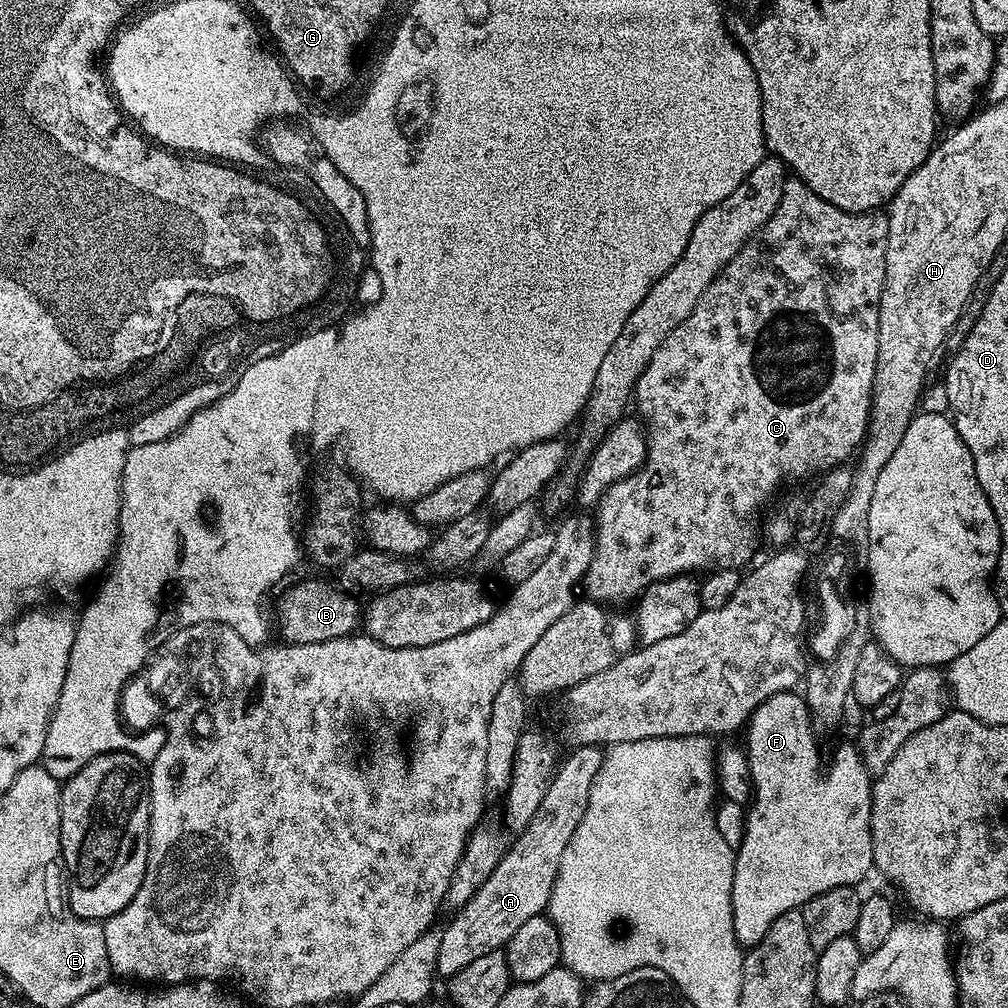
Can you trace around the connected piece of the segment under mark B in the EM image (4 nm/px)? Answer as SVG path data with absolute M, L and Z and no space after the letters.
M304 580L281 598L280 605L276 608L276 620L280 623L280 632L288 644L330 642L351 636L361 627L362 604L356 601L359 599L335 583L332 584L327 584L324 580Z

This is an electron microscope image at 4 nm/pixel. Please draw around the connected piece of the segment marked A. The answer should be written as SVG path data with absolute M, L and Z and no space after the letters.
M576 746L573 749L557 767L548 784L546 798L542 798L542 806L538 806L534 818L524 831L511 841L494 874L486 878L470 902L466 902L453 915L456 917L445 926L444 932L439 933L437 977L451 978L458 974L458 970L466 970L470 962L482 958L482 954L501 951L519 928L547 909L562 854L566 846L570 846L570 838L574 838L574 830L578 830L582 814L586 814L590 786L594 786L594 778L604 761L604 752L599 747Z

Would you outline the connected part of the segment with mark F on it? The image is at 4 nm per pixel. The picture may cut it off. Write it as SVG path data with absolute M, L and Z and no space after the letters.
M795 691L779 692L764 700L752 711L752 718L746 725L748 732L748 744L746 751L748 754L748 763L746 765L747 775L750 777L753 786L752 801L747 809L746 834L742 838L742 846L735 849L736 854L736 886L732 889L732 917L734 918L734 938L740 943L741 949L747 950L754 943L752 928L756 934L763 934L770 930L770 926L782 914L794 912L803 909L810 898L822 894L835 888L846 888L849 886L859 885L859 880L869 871L873 871L872 863L872 785L873 777L860 759L860 749L855 743L844 744L832 756L832 765L829 766L828 772L820 772L820 748L816 742L816 734L813 725L812 716L808 710L807 702L803 695Z

